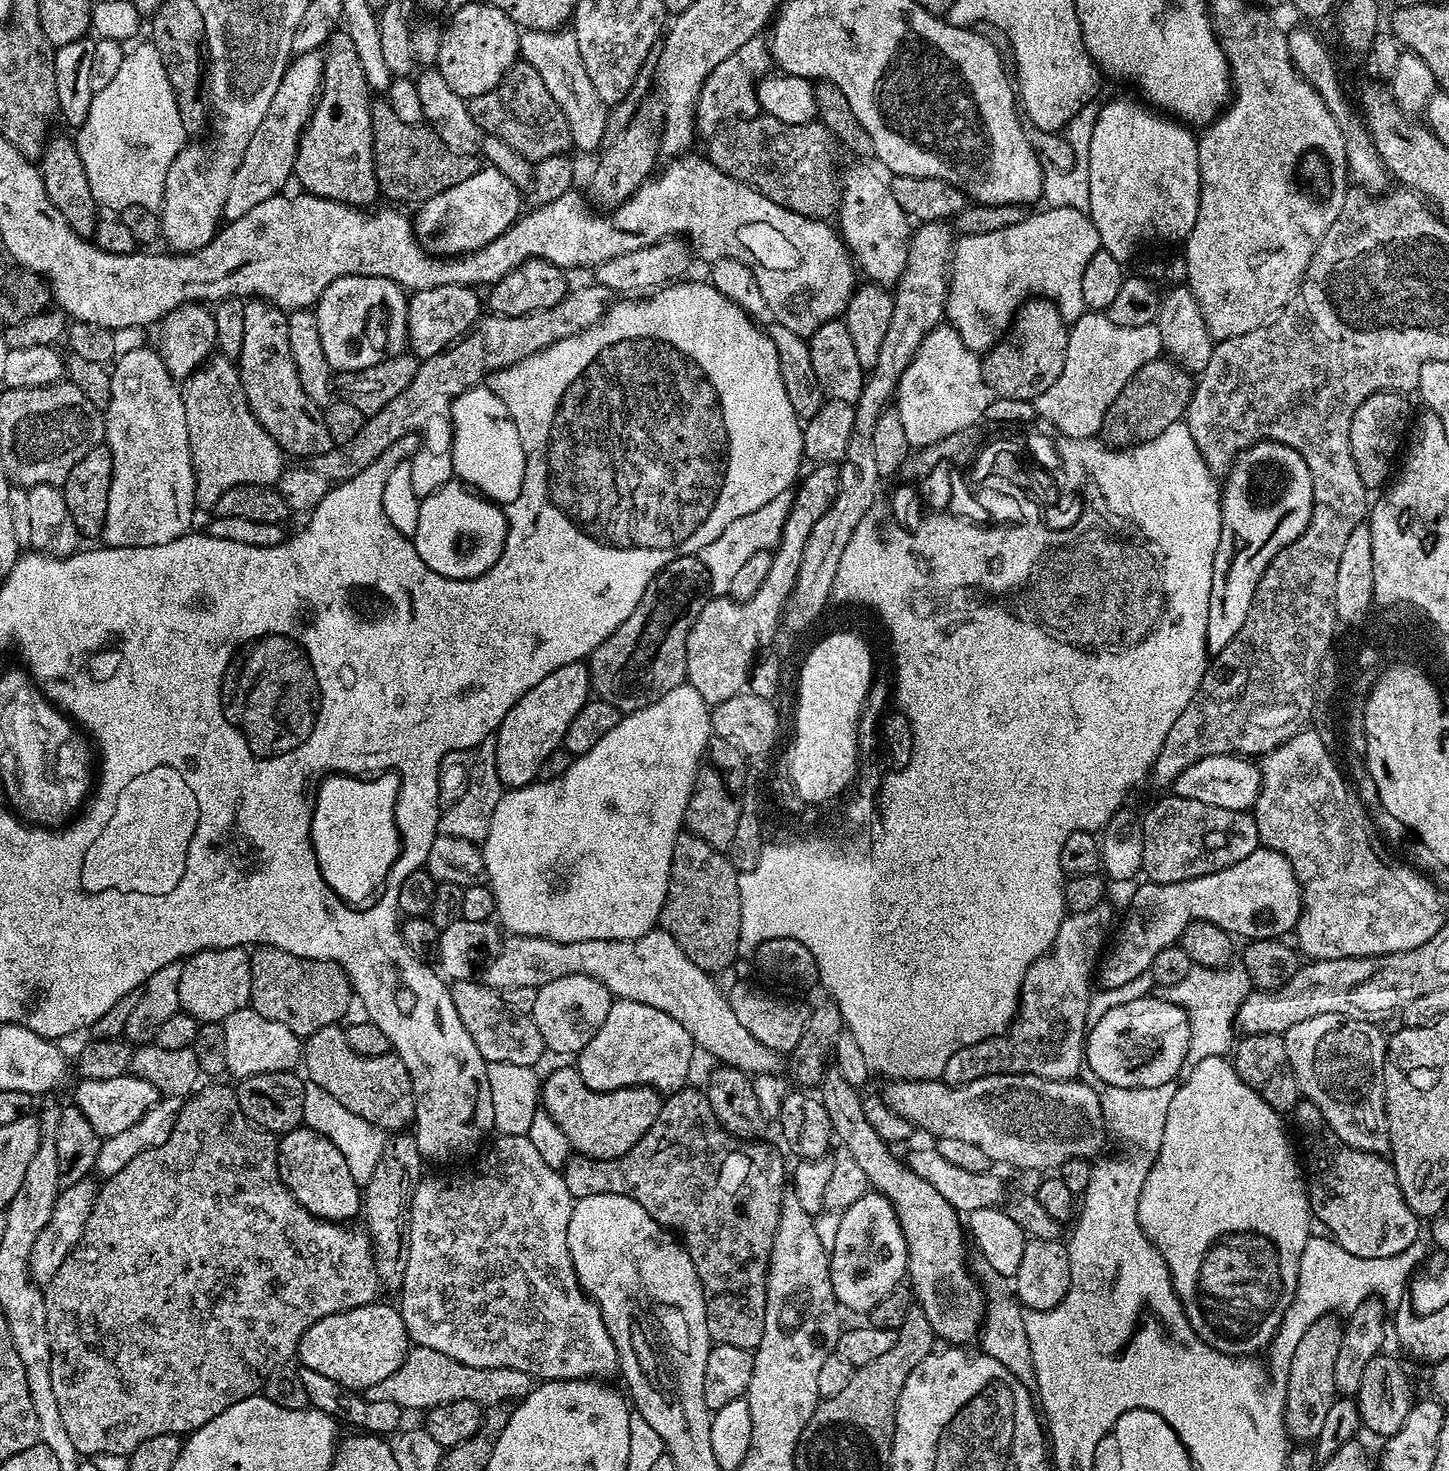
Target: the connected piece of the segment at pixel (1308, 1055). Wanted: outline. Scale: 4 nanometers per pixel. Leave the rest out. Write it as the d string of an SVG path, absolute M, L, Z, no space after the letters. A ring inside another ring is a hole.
M1318 1014L1318 1018L1306 1018L1306 1022L1298 1022L1298 1026L1290 1026L1290 1030L1283 1032L1284 1045L1286 1046L1286 1058L1290 1058L1290 1066L1296 1075L1296 1081L1300 1087L1303 1099L1310 1101L1322 1114L1322 1118L1327 1122L1328 1128L1334 1130L1336 1137L1349 1144L1352 1148L1357 1148L1363 1152L1375 1152L1384 1154L1389 1151L1388 1146L1388 1119L1384 1113L1384 1053L1386 1051L1385 1033L1380 1033L1381 1029L1370 1022L1358 1022L1358 1018L1346 1018L1342 1014Z

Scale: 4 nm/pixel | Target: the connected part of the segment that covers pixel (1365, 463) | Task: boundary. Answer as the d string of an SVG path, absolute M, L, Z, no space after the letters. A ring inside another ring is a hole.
M1375 392L1366 398L1366 402L1362 402L1362 406L1358 406L1354 414L1350 426L1350 450L1354 466L1358 466L1358 478L1362 478L1370 490L1383 489L1393 475L1392 459L1395 458L1396 451L1397 456L1401 451L1402 441L1410 428L1408 399L1403 392Z

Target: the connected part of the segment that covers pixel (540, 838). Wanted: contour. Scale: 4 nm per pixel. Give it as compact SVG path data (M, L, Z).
M687 682L678 685L674 690L670 690L670 694L662 694L662 698L658 698L658 702L654 702L650 706L640 708L636 712L630 712L621 715L618 726L614 726L614 730L610 730L610 734L606 734L596 743L586 754L575 757L572 765L558 778L553 780L537 779L531 784L527 784L525 788L514 788L505 791L501 795L498 806L494 806L494 814L490 818L490 830L488 837L482 842L482 851L484 854L484 870L486 873L486 883L492 889L494 898L496 899L496 916L498 920L504 923L504 932L514 936L537 936L538 938L546 938L554 942L590 942L591 940L633 940L634 938L642 938L642 934L653 931L657 927L660 919L660 911L662 910L662 902L666 902L666 894L668 893L668 879L670 878L670 862L674 854L674 842L677 834L685 827L684 812L688 808L688 803L692 797L692 787L696 781L696 775L700 769L702 761L705 759L706 753L710 748L710 741L713 739L712 731L712 714L709 704L702 698L702 694L698 694L698 690L694 690Z

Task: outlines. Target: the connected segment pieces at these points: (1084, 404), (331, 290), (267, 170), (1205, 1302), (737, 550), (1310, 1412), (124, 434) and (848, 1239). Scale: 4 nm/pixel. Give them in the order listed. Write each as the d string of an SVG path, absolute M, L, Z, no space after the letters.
M1085 311L1083 316L1071 321L1068 329L1068 345L1066 346L1066 362L1062 366L1062 374L1058 374L1058 382L1046 390L1046 394L1038 394L1034 401L1037 417L1057 428L1059 435L1064 438L1078 438L1079 440L1091 440L1104 427L1106 410L1118 398L1118 390L1130 382L1130 378L1146 362L1157 359L1162 352L1162 334L1155 324L1146 326L1114 326L1110 318L1104 312Z
M340 276L316 301L314 311L326 362L337 372L353 372L408 348L408 296L392 280L377 276Z
M319 51L302 53L292 58L278 86L278 94L274 94L270 110L266 110L266 118L262 118L258 130L254 130L254 138L250 138L250 146L246 146L246 154L242 154L238 170L234 178L230 178L223 214L225 221L242 218L242 214L254 210L258 202L266 202L266 198L281 195L285 191L284 183L291 181L294 176L292 167L296 161L300 136L312 116L323 81L324 56Z
M1225 1057L1205 1058L1195 1066L1191 1073L1183 1077L1184 1085L1177 1087L1174 1098L1170 1102L1170 1114L1166 1114L1166 1130L1162 1134L1162 1146L1155 1153L1151 1161L1148 1177L1140 1191L1138 1202L1138 1222L1146 1233L1152 1245L1162 1254L1162 1258L1172 1271L1172 1285L1184 1307L1186 1318L1190 1326L1214 1350L1227 1356L1251 1357L1269 1347L1272 1339L1280 1329L1282 1318L1290 1306L1296 1293L1298 1282L1298 1266L1302 1258L1302 1250L1306 1246L1310 1235L1308 1220L1310 1209L1308 1206L1308 1189L1302 1168L1296 1165L1296 1156L1292 1153L1292 1144L1284 1133L1284 1124L1281 1113L1262 1099L1257 1092L1250 1090L1246 1082L1240 1080L1233 1061Z
M788 492L778 494L778 498L770 498L770 502L754 510L754 514L734 518L734 522L730 522L730 526L726 526L726 530L722 530L722 534L718 534L714 542L710 542L704 564L708 571L708 583L716 596L728 596L734 573L746 562L746 558L750 558L755 552L775 549L780 543L780 529L786 522L791 506L792 496Z
M1329 1314L1318 1318L1306 1334L1294 1346L1294 1354L1286 1361L1288 1367L1288 1389L1284 1392L1284 1430L1296 1442L1312 1442L1318 1434L1322 1434L1322 1426L1326 1423L1326 1413L1338 1399L1334 1386L1334 1361L1338 1358L1338 1350L1344 1342L1341 1321Z
M145 346L135 348L123 353L115 361L116 368L111 369L112 385L110 386L110 402L104 413L104 440L109 450L112 451L112 477L110 478L109 497L106 498L106 516L104 518L104 531L102 540L109 548L149 548L155 544L165 544L171 540L177 540L179 536L185 535L192 524L192 511L197 511L196 503L196 483L194 482L194 470L192 469L192 459L190 458L190 442L188 441L188 431L186 430L186 406L181 389L177 381L172 379L171 374L166 370L162 362L159 351L150 350Z
M870 1190L854 1206L850 1206L843 1212L838 1226L838 1238L834 1238L834 1250L830 1254L830 1267L832 1270L832 1285L836 1302L841 1309L866 1314L890 1290L894 1290L897 1284L905 1279L908 1271L908 1247L906 1238L902 1234L900 1224L896 1221L896 1211L892 1209L892 1203L881 1196L879 1192Z

